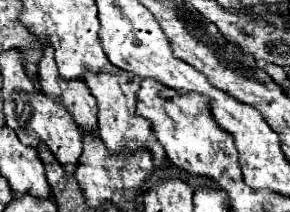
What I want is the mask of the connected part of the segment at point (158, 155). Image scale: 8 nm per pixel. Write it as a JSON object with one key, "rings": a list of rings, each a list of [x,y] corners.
{"rings":[[[118,69],[118,73],[86,73],[86,83],[92,95],[98,101],[98,135],[106,143],[108,151],[136,151],[140,147],[148,147],[154,157],[154,165],[162,167],[166,163],[166,153],[162,145],[152,137],[152,129],[144,117],[136,115],[136,93],[140,89],[140,77],[132,71]]]}

